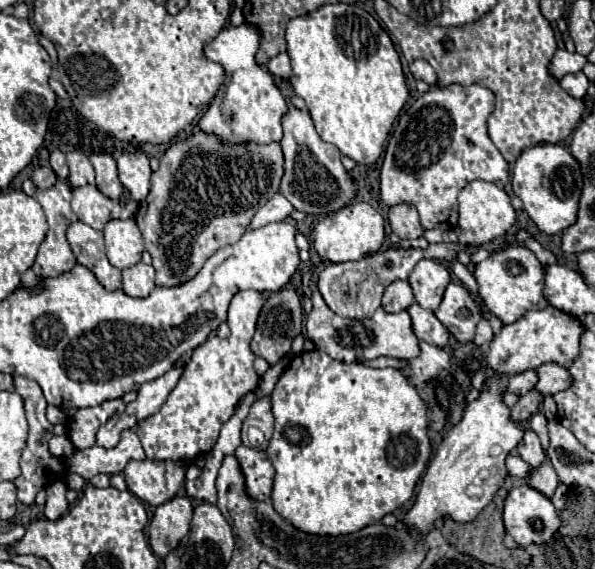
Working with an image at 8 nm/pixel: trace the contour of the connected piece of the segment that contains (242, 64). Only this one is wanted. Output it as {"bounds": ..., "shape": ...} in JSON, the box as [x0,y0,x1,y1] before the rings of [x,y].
{"bounds":[197,25,287,145],"shape":[[[251,25],[227,27],[203,49],[205,57],[219,63],[225,69],[225,75],[231,77],[223,83],[223,91],[217,91],[207,113],[199,119],[197,129],[221,137],[227,145],[247,145],[249,141],[263,145],[269,141],[281,141],[283,137],[281,117],[285,115],[287,101],[275,87],[269,71],[255,63],[259,39],[257,29]]]}

